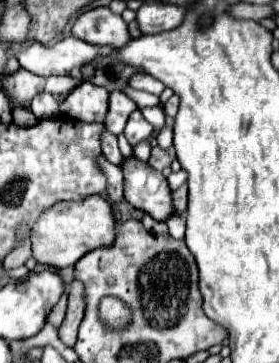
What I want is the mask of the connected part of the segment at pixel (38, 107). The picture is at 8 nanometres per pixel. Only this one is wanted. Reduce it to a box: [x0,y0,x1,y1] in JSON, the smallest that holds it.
[32,92,60,120]

